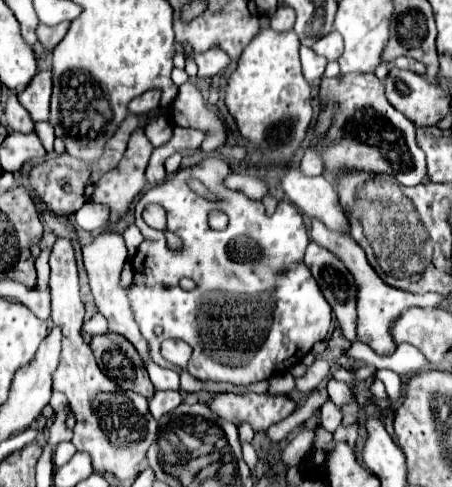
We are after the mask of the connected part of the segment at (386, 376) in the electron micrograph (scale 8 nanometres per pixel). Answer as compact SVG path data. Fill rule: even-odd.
M379 370L375 376L377 376L377 380L381 380L381 382L385 384L385 388L387 388L387 396L389 396L391 402L401 400L403 380L401 380L395 372L391 372L391 370Z

